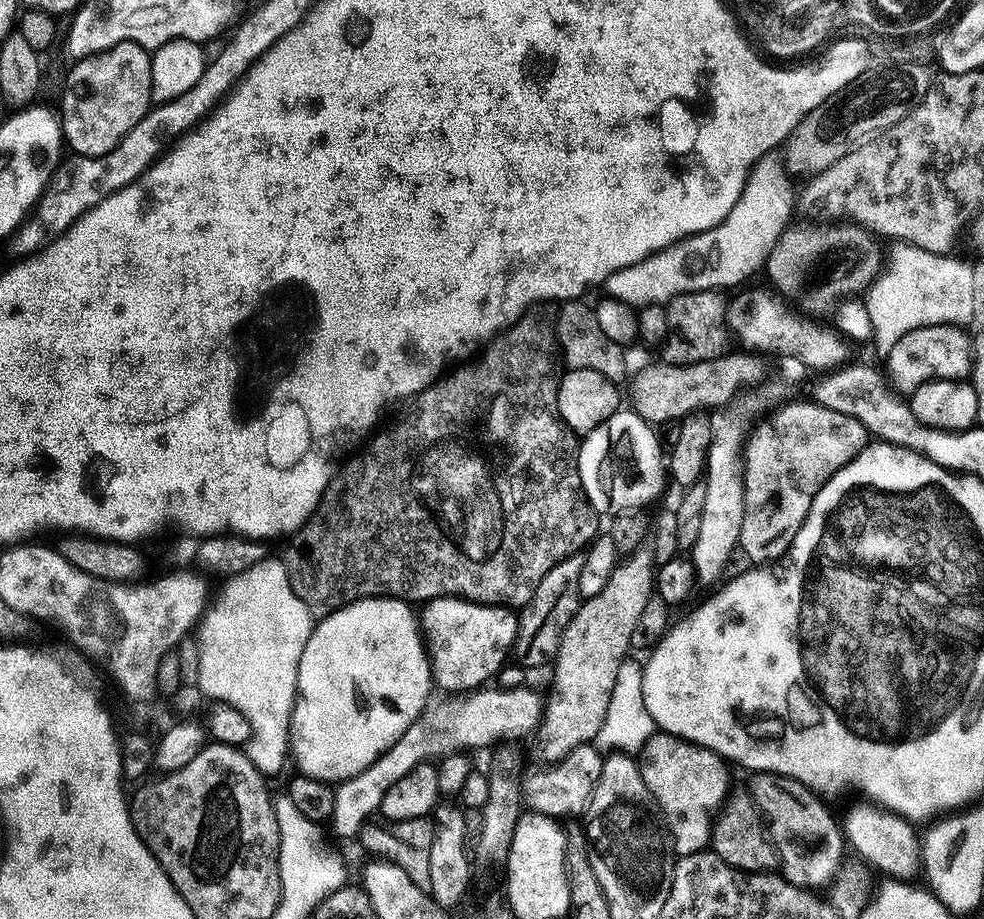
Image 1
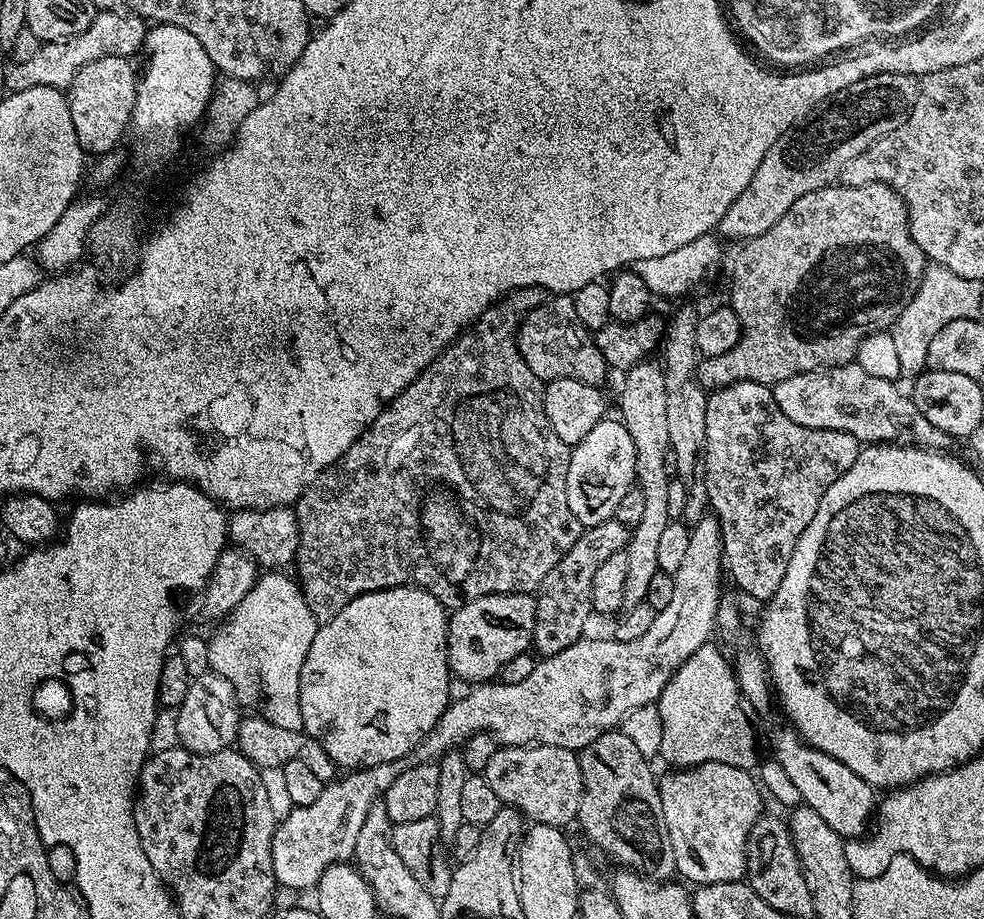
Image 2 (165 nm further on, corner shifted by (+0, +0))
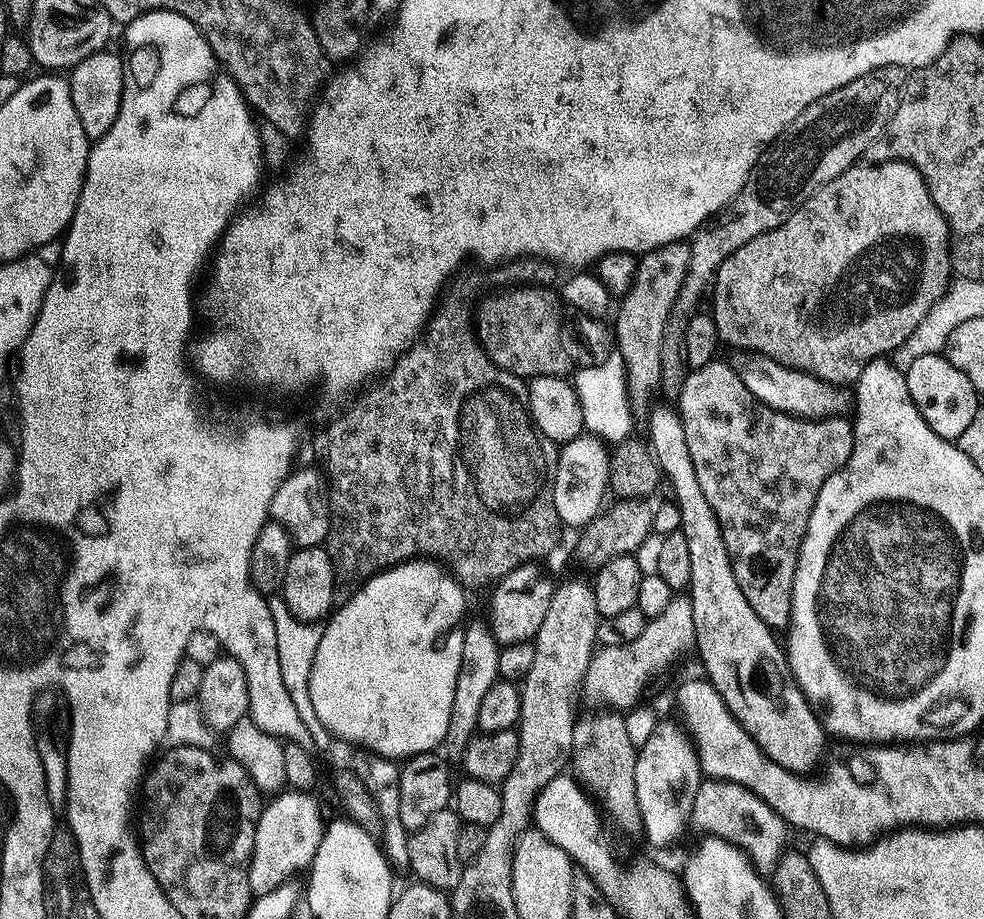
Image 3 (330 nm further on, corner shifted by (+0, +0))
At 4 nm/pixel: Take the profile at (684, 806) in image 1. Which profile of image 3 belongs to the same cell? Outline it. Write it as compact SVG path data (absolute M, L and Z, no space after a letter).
M705 779L696 789L694 806L690 810L691 827L696 827L700 834L704 836L716 836L719 840L730 842L739 848L749 860L752 861L753 868L761 874L770 874L776 869L776 863L786 850L784 839L790 833L789 825L784 823L784 819L774 811L758 794L754 794L746 786L735 784L729 780Z

